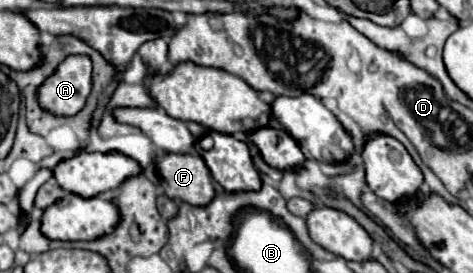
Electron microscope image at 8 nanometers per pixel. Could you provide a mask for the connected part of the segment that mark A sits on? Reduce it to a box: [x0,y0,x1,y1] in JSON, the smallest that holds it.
[37,55,93,117]

